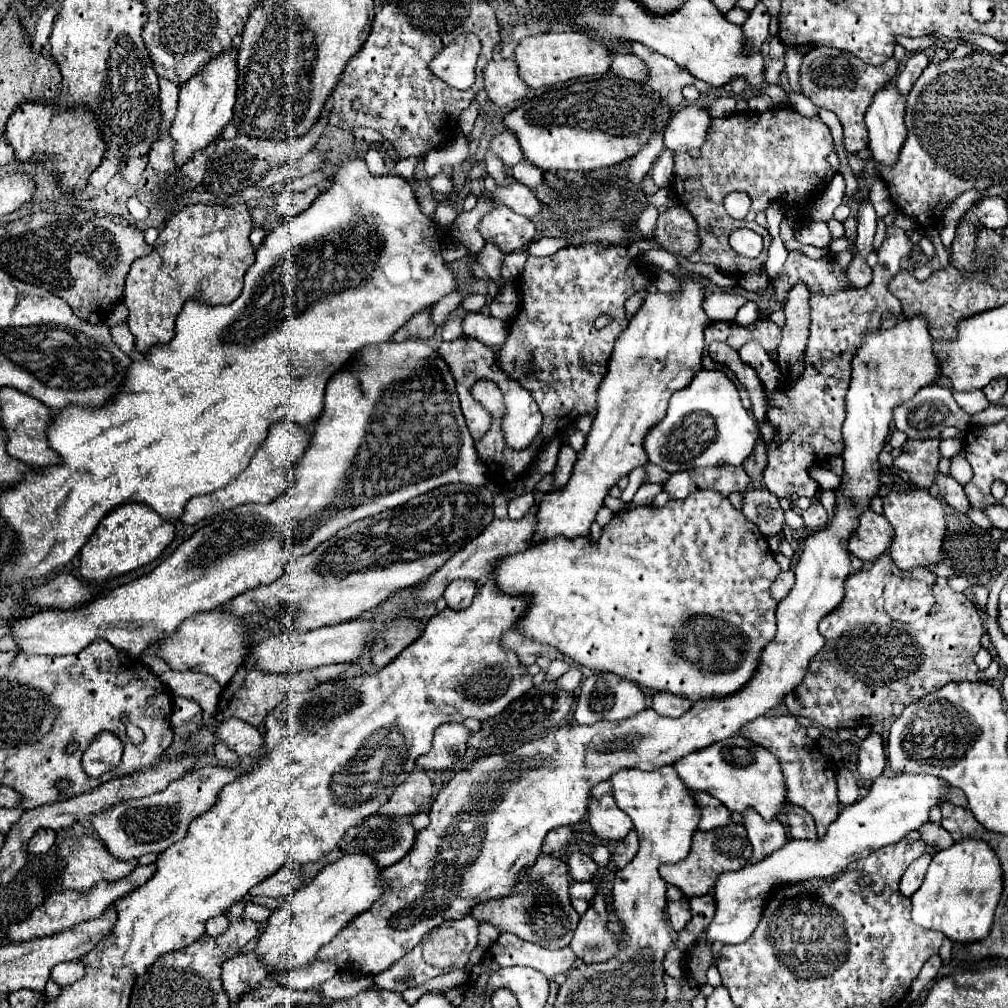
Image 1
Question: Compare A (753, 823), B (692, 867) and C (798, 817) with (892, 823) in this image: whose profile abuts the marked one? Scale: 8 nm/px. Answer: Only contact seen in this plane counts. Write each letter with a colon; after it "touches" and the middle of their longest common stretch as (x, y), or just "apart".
A: touches (770, 854)
B: touches (729, 871)
C: touches (803, 838)

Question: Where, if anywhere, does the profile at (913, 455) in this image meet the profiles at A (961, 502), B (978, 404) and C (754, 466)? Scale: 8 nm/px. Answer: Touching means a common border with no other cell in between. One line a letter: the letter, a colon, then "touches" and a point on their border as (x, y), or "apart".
A: touches (934, 481)
B: apart
C: apart

